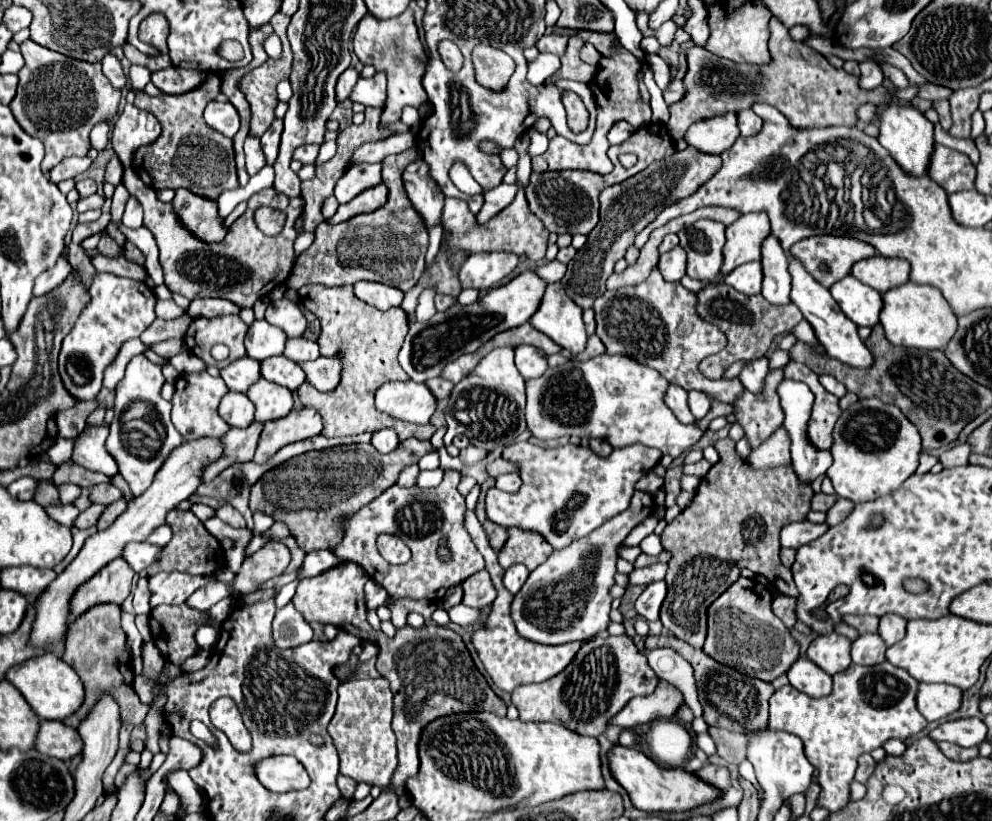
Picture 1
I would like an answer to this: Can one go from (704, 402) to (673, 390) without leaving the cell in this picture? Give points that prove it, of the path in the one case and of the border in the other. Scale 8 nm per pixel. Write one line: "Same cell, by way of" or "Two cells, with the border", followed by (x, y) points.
Two cells, with the border (688, 392), (687, 402), (690, 411), (692, 412), (692, 415), (695, 417), (695, 420)

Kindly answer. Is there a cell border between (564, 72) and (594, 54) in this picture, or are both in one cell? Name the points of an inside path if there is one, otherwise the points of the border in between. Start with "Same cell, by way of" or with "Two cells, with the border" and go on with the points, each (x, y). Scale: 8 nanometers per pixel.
Two cells, with the border (585, 44), (582, 47), (582, 49), (580, 49), (580, 59), (585, 64), (593, 65), (597, 68)

